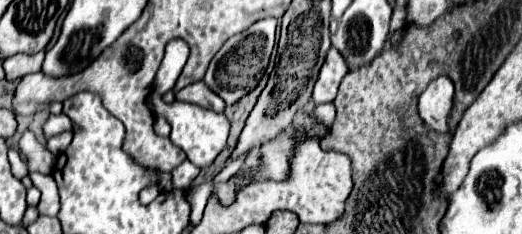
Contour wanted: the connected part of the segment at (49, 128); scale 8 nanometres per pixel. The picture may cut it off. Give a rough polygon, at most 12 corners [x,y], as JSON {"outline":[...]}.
{"outline":[[64,114],[50,116],[42,126],[46,138],[72,128]]}

